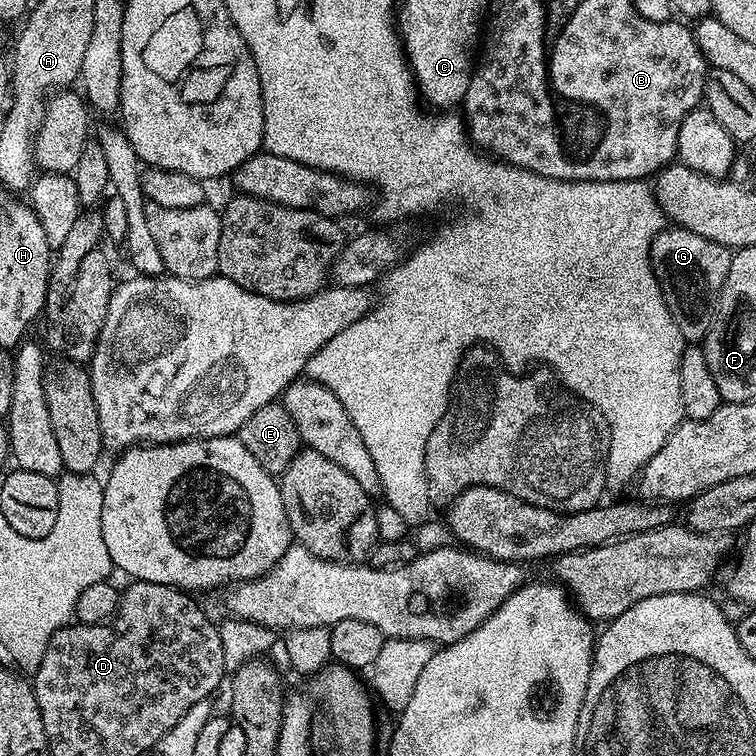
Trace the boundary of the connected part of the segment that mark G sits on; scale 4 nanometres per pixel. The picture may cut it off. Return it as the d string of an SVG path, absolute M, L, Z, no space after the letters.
M668 226L654 238L650 258L662 298L666 298L666 306L685 341L703 341L716 318L720 291L724 289L726 274L730 274L732 252L718 242L710 242L710 238L702 238L702 234L694 234L679 226Z

